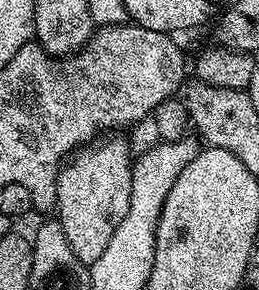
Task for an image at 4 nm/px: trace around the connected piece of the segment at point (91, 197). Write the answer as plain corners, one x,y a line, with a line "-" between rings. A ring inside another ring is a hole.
110,134
80,148
62,166
57,177
55,215
63,225
63,234
67,236
67,245
71,245
71,253
75,253
75,257
86,265
99,261
115,229
119,229
119,221
123,221
127,205
131,205
134,156
129,155
128,145
117,135
120,134

